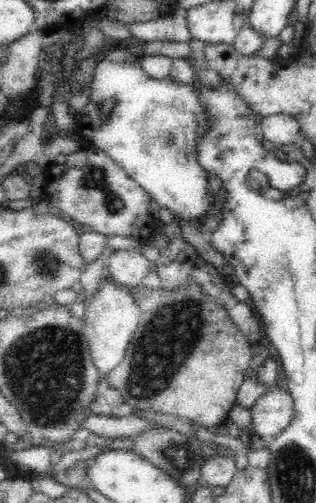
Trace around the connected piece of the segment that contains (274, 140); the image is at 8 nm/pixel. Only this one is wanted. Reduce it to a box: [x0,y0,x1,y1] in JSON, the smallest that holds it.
[258,114,298,148]

